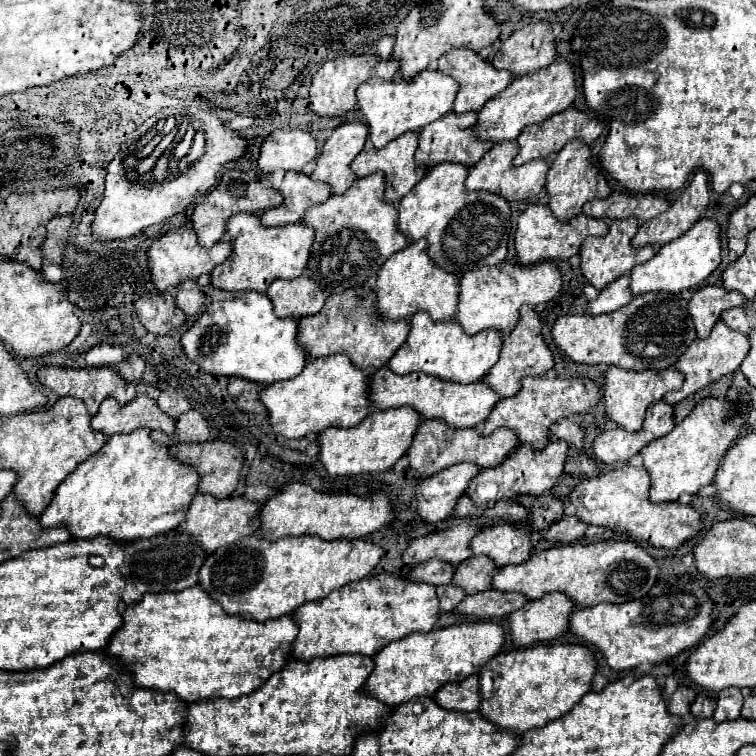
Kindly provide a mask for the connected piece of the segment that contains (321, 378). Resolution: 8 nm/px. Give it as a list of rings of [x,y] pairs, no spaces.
[[[330,354],[308,360],[304,372],[292,380],[280,380],[262,390],[260,398],[268,408],[270,424],[276,434],[286,438],[304,438],[326,428],[350,428],[360,424],[370,412],[370,374],[358,368],[346,354]]]

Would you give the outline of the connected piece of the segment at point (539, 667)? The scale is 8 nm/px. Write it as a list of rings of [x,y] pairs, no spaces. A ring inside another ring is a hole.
[[[536,644],[498,654],[486,670],[492,676],[492,690],[484,696],[480,714],[506,730],[522,734],[570,712],[590,692],[596,656],[582,644]],[[494,682],[498,682],[498,688]]]

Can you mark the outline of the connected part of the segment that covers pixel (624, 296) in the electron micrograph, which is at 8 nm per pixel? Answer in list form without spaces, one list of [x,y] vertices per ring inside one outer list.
[[[630,276],[618,278],[616,282],[612,282],[610,286],[606,286],[598,300],[588,302],[588,312],[590,314],[606,314],[606,312],[614,312],[624,308],[626,304],[630,304],[634,298],[634,294],[630,292]]]

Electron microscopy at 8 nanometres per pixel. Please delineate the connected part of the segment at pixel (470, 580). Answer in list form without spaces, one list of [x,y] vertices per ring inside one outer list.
[[[486,554],[472,556],[468,562],[458,564],[456,578],[452,580],[452,584],[464,586],[464,590],[468,594],[492,590],[492,576],[494,576],[496,568],[498,566],[494,564],[494,560],[488,558]]]

